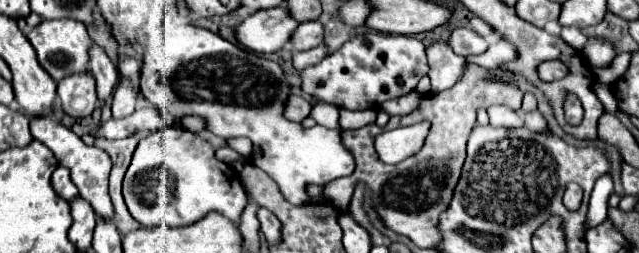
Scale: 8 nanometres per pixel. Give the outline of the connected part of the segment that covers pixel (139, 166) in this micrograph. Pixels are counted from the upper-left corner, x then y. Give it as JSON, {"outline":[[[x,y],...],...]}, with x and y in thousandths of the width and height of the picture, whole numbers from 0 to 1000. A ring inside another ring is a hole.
{"outline":[[[258,494],[218,557],[192,708],[192,779],[202,842],[224,897],[252,881],[283,897],[318,866],[327,834],[352,842],[371,881],[387,802],[374,684],[336,621],[333,573],[315,534],[271,494]]]}

